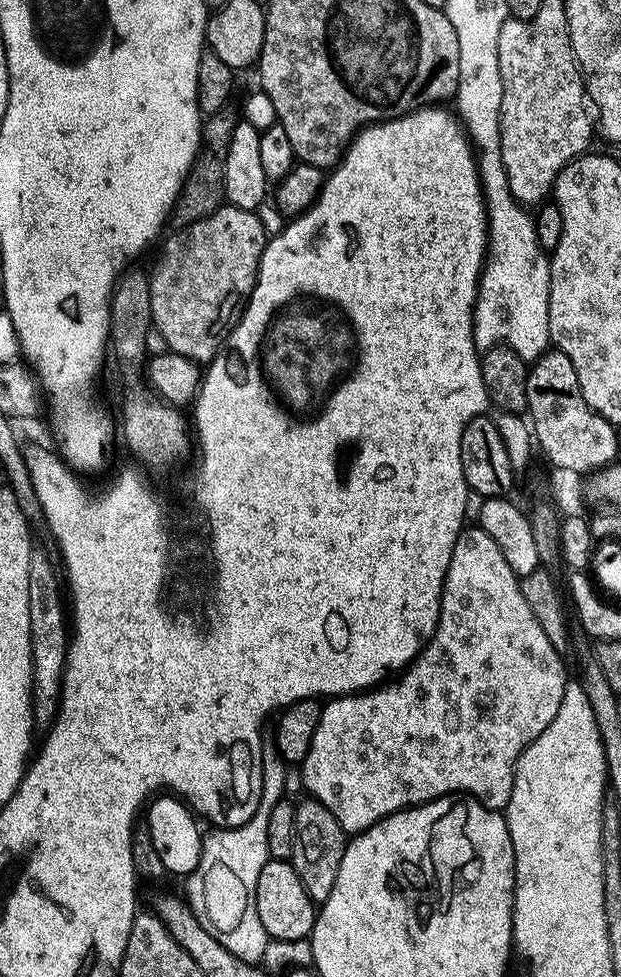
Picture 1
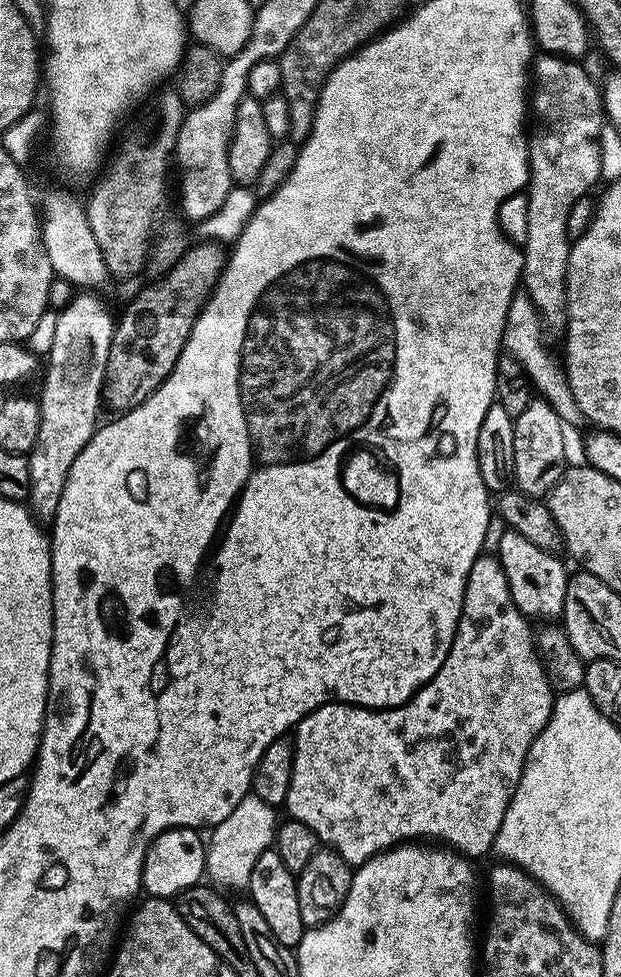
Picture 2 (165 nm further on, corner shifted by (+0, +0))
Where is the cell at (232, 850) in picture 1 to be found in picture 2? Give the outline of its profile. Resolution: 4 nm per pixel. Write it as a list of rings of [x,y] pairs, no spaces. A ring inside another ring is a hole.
[[[253,794],[226,818],[217,828],[211,829],[210,839],[207,841],[208,867],[207,875],[212,876],[211,883],[224,888],[247,889],[250,878],[254,874],[254,866],[258,866],[258,858],[266,854],[275,845],[277,838],[278,821],[276,822],[277,809],[262,801]]]

